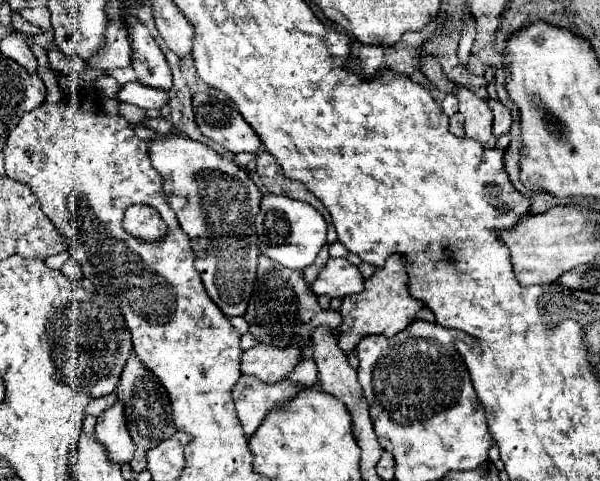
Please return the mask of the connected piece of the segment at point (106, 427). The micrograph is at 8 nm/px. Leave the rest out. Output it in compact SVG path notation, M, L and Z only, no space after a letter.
M117 398L113 406L109 406L105 412L101 412L95 428L95 438L105 444L109 456L113 462L123 464L133 458L135 444L127 432L125 426L125 406Z

